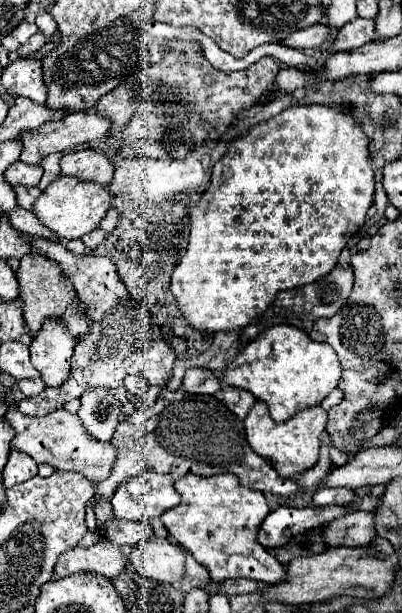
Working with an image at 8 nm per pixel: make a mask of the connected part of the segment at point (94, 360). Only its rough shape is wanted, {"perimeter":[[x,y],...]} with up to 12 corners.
{"perimeter":[[27,236],[73,282],[89,332],[71,374],[39,398],[47,416],[89,388],[139,374],[161,388],[177,356],[113,260]]}

